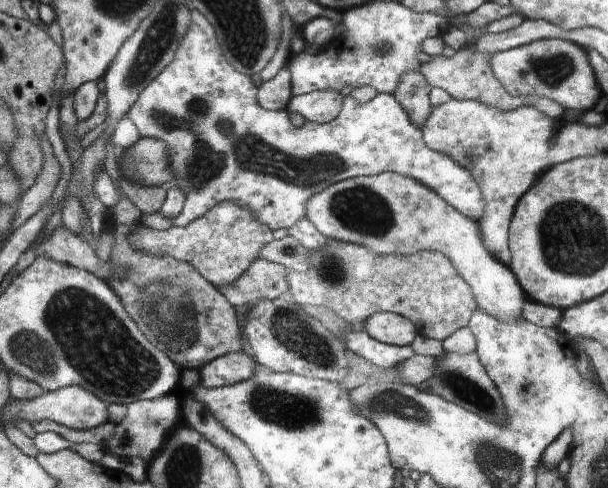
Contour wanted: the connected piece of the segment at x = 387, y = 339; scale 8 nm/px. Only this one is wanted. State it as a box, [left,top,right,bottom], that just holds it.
[361,312,418,347]

